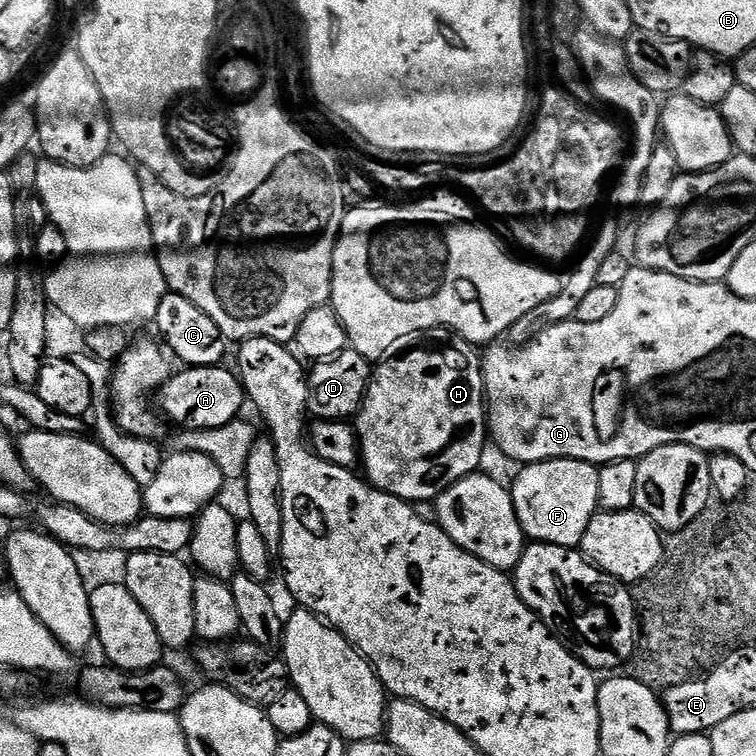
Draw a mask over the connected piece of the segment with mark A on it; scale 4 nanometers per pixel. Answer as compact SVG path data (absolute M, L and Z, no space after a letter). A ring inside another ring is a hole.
M185 367L184 372L169 375L168 381L161 386L158 393L158 408L165 417L169 416L181 429L216 428L226 426L241 415L240 407L246 404L246 393L240 377L235 371L227 372L227 367L214 368Z

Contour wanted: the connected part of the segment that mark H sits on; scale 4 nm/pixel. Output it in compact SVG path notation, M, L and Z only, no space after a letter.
M453 335L448 339L452 340L446 341L445 344L436 344L433 348L412 348L409 352L402 353L401 356L392 354L383 362L377 363L372 378L368 382L368 393L364 395L364 402L360 405L360 411L354 417L356 439L360 441L360 459L362 469L364 468L365 472L363 475L373 488L379 492L389 492L400 500L409 502L417 500L435 501L436 497L441 496L447 488L454 486L454 482L473 475L480 467L479 459L482 458L482 450L490 436L486 423L486 397L481 353L460 336Z

